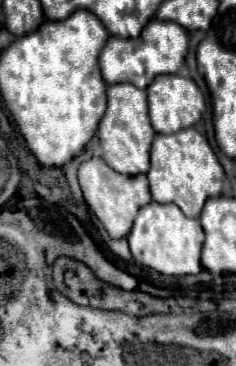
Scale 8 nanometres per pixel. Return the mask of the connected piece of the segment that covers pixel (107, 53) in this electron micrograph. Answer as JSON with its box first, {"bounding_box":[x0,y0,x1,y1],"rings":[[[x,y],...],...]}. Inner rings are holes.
{"bounding_box":[100,18,188,88],"rings":[[[152,18],[142,30],[140,38],[116,38],[110,36],[100,52],[100,70],[106,84],[128,82],[138,88],[146,88],[160,74],[176,74],[184,64],[188,52],[188,32],[176,22],[158,22]]]}

